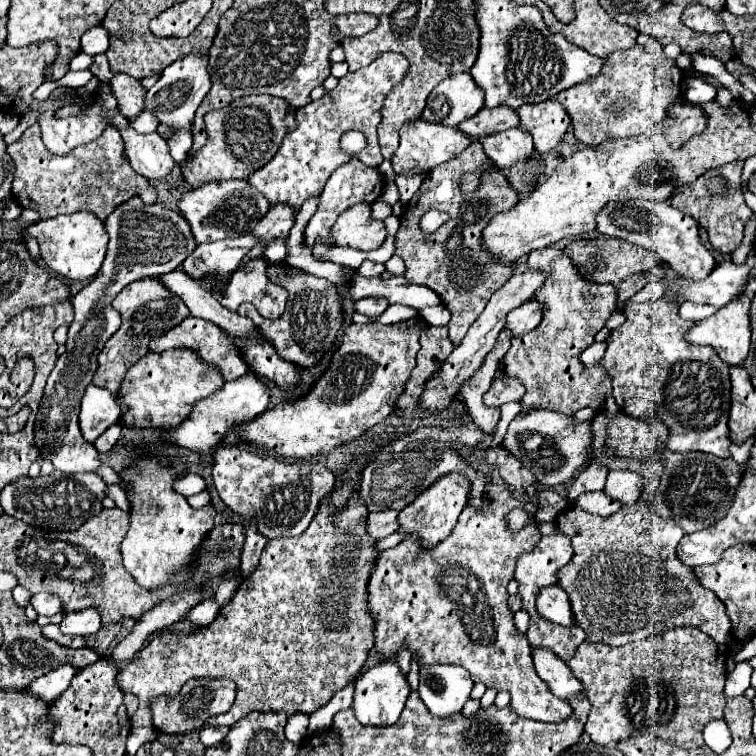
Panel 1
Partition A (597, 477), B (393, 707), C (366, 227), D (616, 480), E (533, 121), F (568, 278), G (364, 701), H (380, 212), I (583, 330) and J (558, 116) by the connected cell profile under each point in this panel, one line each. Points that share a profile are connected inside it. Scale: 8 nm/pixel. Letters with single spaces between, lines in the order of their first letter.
A
B G
C
D
E J
F I
H

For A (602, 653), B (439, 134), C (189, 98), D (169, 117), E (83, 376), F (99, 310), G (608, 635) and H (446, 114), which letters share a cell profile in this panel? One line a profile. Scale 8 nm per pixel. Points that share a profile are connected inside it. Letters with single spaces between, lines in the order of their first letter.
A
B
C D
E F
G
H

